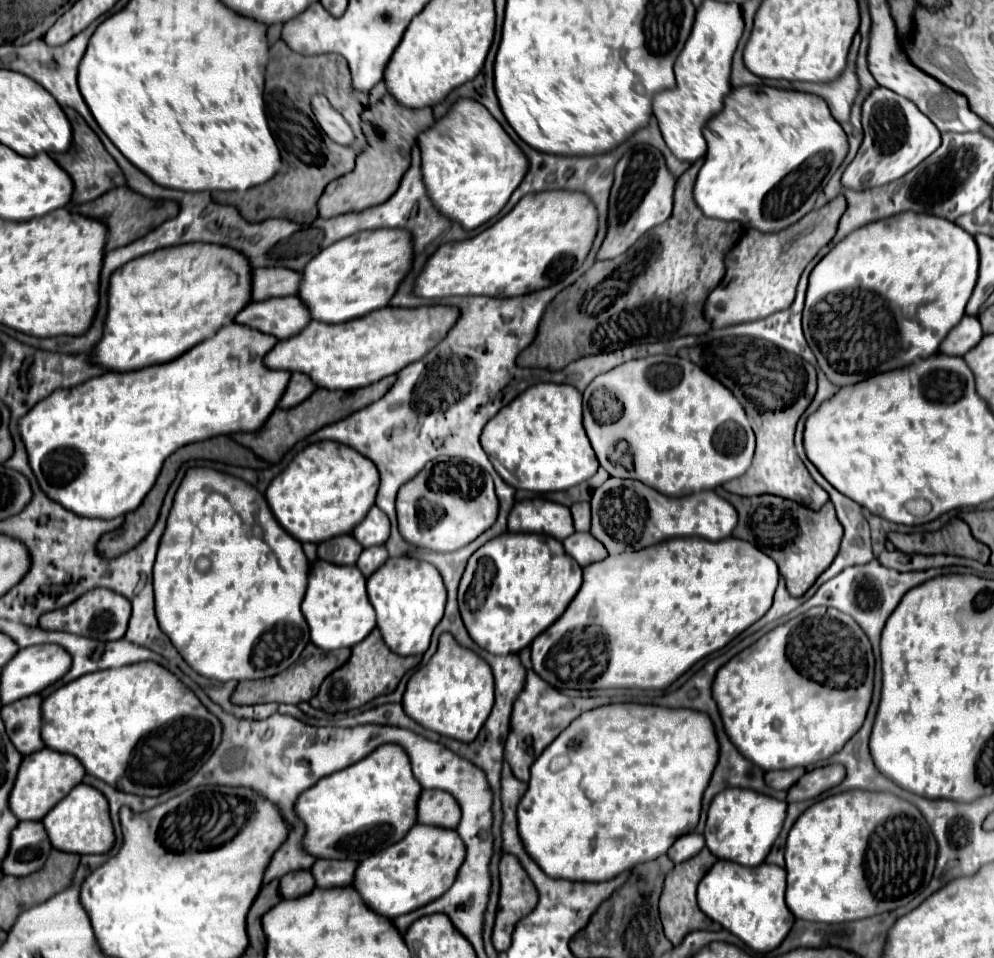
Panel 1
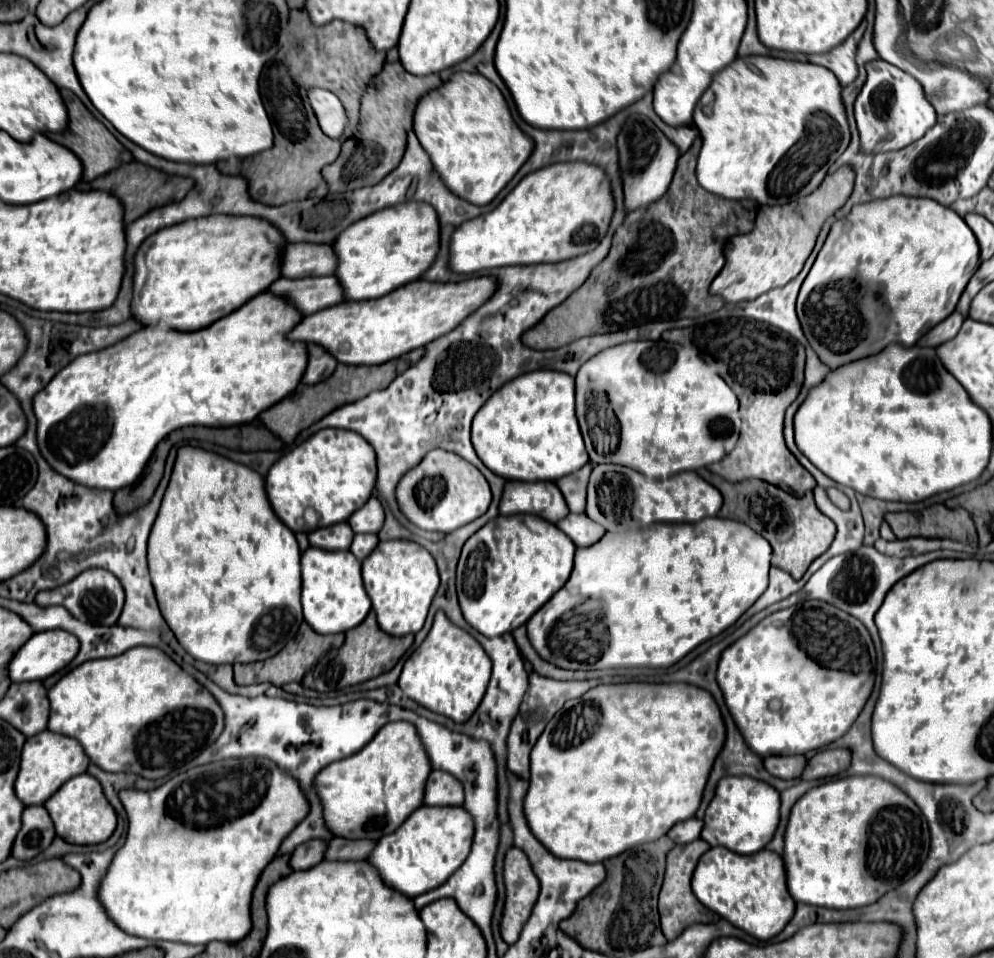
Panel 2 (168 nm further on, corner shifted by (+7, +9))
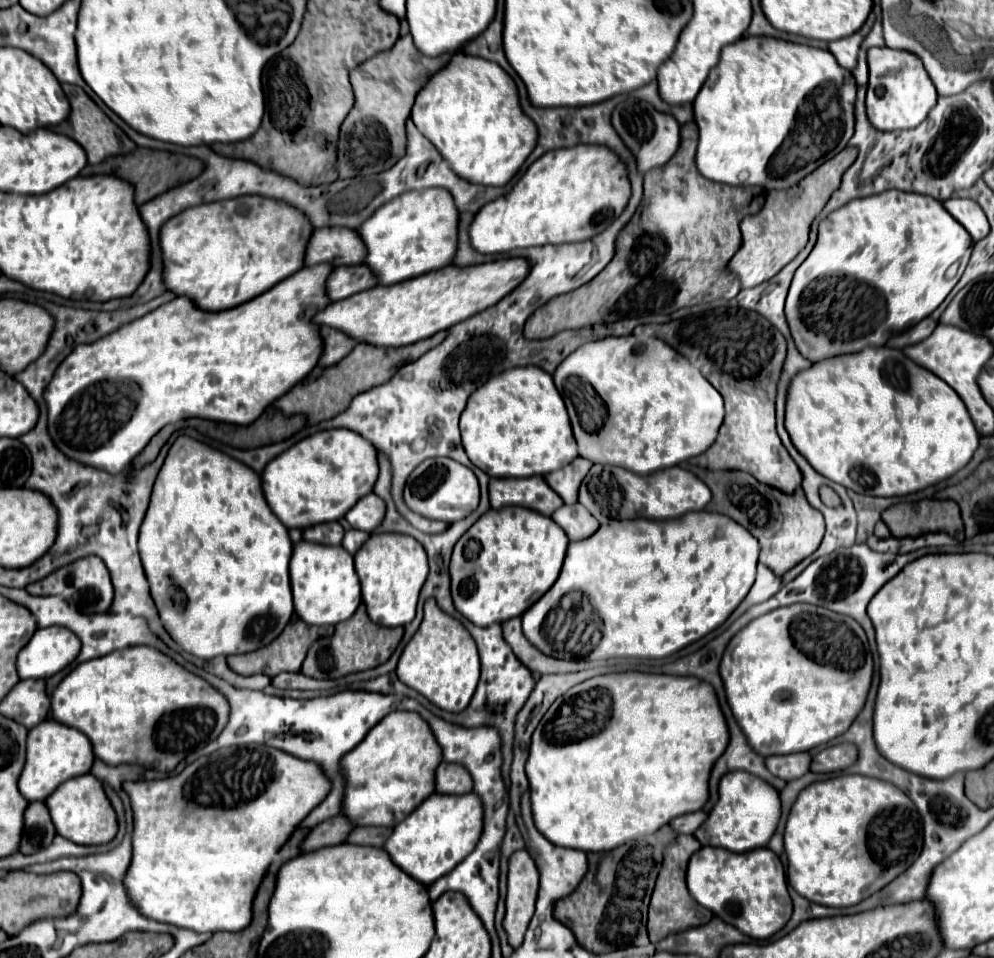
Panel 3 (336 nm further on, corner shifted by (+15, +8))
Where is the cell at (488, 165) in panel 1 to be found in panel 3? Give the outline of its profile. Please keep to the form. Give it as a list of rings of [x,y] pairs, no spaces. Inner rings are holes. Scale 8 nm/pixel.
[[[457,52],[449,64],[441,68],[417,94],[411,118],[443,154],[443,158],[449,162],[449,168],[473,184],[505,186],[537,144],[537,126],[529,116],[523,114],[513,78],[499,64],[463,52]]]

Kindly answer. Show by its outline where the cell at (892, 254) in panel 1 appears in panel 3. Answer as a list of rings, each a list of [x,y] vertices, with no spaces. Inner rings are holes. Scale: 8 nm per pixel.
[[[887,190],[847,202],[819,224],[817,244],[795,270],[785,302],[785,316],[797,350],[807,360],[819,362],[859,352],[867,346],[883,346],[893,334],[927,318],[945,300],[961,278],[971,248],[973,240],[969,232],[935,198]]]

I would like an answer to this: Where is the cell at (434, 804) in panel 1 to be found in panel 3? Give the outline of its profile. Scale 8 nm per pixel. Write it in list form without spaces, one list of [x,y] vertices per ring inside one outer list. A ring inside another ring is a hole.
[[[441,762],[437,768],[437,792],[439,794],[465,794],[473,790],[473,778],[463,766],[455,762]]]

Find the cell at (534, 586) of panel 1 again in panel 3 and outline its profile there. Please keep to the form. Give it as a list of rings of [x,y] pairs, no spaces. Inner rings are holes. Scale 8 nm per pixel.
[[[521,506],[487,510],[453,548],[449,572],[455,608],[477,626],[521,616],[555,584],[567,544],[565,530],[535,510]]]

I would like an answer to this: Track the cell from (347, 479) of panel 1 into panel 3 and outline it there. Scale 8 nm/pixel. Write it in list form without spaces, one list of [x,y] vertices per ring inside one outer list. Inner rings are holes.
[[[347,428],[323,430],[303,438],[263,470],[265,500],[287,528],[309,528],[343,518],[377,482],[377,448]]]

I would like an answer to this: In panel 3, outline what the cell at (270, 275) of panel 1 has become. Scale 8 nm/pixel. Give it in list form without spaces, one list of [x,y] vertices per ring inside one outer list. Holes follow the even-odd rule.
[[[343,226],[315,230],[307,244],[307,254],[305,254],[305,266],[315,266],[321,262],[331,262],[333,266],[351,266],[351,264],[361,264],[363,260],[365,260],[365,242],[357,238],[357,230],[345,230]]]

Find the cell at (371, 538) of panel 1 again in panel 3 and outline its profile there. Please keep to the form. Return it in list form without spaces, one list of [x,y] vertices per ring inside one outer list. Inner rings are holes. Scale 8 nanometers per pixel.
[[[367,494],[361,498],[349,512],[347,512],[347,522],[351,528],[363,530],[363,532],[373,532],[385,518],[385,502],[377,498],[377,494]]]

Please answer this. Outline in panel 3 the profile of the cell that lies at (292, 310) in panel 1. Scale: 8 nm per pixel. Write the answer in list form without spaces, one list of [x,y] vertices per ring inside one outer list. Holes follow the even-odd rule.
[[[357,264],[357,266],[339,266],[331,272],[327,282],[327,294],[333,302],[349,298],[365,288],[373,288],[377,282],[373,282],[373,274],[369,274],[369,266]]]

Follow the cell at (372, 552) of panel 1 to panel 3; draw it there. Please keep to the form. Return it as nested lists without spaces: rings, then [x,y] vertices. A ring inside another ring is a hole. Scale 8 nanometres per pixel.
[[[347,530],[341,544],[343,544],[343,548],[345,548],[349,554],[355,554],[367,538],[369,538],[369,534],[363,532],[363,530]]]

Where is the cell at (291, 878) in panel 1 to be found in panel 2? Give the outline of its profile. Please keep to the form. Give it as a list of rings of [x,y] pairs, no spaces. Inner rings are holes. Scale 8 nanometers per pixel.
[[[319,839],[307,841],[307,843],[299,845],[299,847],[293,851],[289,865],[291,865],[293,871],[311,869],[311,867],[315,867],[317,863],[323,861],[323,853],[325,853],[325,841],[319,841]]]

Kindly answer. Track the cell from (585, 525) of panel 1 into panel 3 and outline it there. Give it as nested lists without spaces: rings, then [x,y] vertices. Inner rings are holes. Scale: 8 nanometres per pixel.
[[[579,456],[569,466],[561,468],[561,470],[555,470],[553,474],[547,474],[545,480],[563,498],[565,504],[575,504],[577,502],[579,484],[587,476],[587,472],[589,472],[591,466],[593,464],[589,460],[585,460],[585,458]]]

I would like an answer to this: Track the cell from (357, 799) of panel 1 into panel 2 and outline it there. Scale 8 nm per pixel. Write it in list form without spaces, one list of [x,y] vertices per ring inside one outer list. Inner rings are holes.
[[[387,723],[377,735],[357,753],[337,763],[327,765],[315,777],[315,791],[323,807],[325,827],[343,839],[377,841],[393,833],[417,807],[431,765],[411,723]]]

